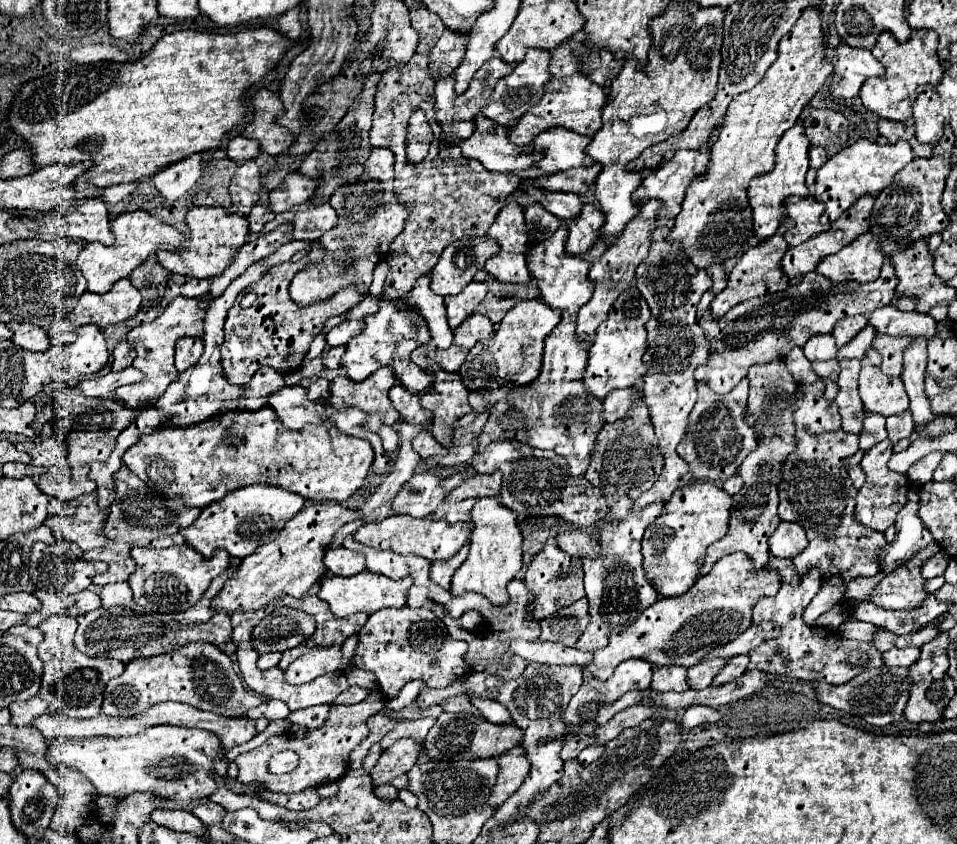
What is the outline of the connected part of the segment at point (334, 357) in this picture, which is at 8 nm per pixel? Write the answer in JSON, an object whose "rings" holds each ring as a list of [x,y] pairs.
{"rings":[[[336,346],[336,348],[330,348],[324,356],[324,366],[326,368],[340,368],[340,358],[344,356],[344,350],[346,346]]]}

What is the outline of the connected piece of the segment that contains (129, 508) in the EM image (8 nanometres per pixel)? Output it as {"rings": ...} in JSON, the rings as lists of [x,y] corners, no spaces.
{"rings":[[[122,466],[114,474],[114,484],[116,484],[114,486],[116,500],[112,502],[110,514],[108,514],[106,522],[104,522],[102,532],[100,532],[106,538],[122,540],[122,542],[138,542],[138,540],[152,540],[152,538],[166,536],[166,534],[176,534],[182,528],[190,526],[198,518],[198,514],[200,514],[198,508],[188,508],[180,500],[168,500],[168,498],[156,496],[126,466]]]}

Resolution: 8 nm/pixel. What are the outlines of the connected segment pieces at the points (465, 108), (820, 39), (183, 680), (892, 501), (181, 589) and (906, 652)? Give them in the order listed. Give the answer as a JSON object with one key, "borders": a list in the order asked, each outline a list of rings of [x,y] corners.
{"borders":[[[[492,58],[490,62],[486,62],[486,66],[480,68],[480,72],[474,76],[474,80],[470,84],[470,90],[466,90],[466,94],[462,94],[462,96],[456,96],[452,76],[436,80],[436,106],[434,106],[434,110],[436,110],[436,122],[442,128],[442,134],[440,134],[442,146],[440,148],[452,146],[452,144],[472,136],[472,130],[476,126],[476,116],[482,114],[482,106],[486,106],[488,98],[492,98],[492,90],[494,90],[496,82],[500,78],[504,78],[506,74],[510,74],[512,70],[514,70],[514,64],[504,64],[500,58]]],[[[808,8],[798,18],[798,22],[792,26],[792,30],[780,40],[780,54],[778,60],[768,68],[764,78],[752,88],[742,92],[740,96],[734,96],[728,112],[724,116],[724,122],[720,126],[718,140],[714,142],[710,150],[710,164],[708,172],[704,176],[698,176],[692,180],[692,184],[686,190],[686,198],[682,202],[682,210],[676,216],[676,224],[672,232],[668,234],[668,240],[680,240],[684,244],[684,250],[688,252],[692,264],[696,268],[710,268],[714,262],[724,262],[722,256],[738,256],[744,248],[746,240],[754,234],[752,230],[752,208],[748,204],[748,182],[754,176],[760,176],[764,172],[770,172],[774,166],[774,150],[782,134],[792,128],[806,104],[820,92],[820,88],[828,82],[832,74],[832,62],[826,58],[826,46],[824,46],[824,34],[820,28],[820,10]]],[[[188,644],[182,650],[172,650],[168,654],[160,654],[160,656],[152,656],[152,658],[138,658],[126,664],[126,670],[122,672],[122,676],[112,678],[104,690],[104,704],[102,704],[102,712],[108,716],[136,716],[142,714],[144,710],[148,710],[154,704],[160,702],[184,702],[190,704],[194,708],[206,710],[206,712],[214,712],[214,714],[226,714],[226,716],[236,716],[236,714],[246,714],[250,708],[260,706],[262,700],[258,694],[252,694],[244,688],[240,676],[234,672],[232,660],[218,650],[212,644]]],[[[882,440],[878,442],[876,446],[872,446],[860,466],[866,474],[866,482],[864,486],[858,490],[858,496],[856,496],[856,518],[860,524],[876,530],[876,532],[884,532],[888,526],[894,524],[896,520],[896,514],[900,512],[900,508],[904,506],[906,502],[906,494],[908,494],[908,488],[910,488],[910,482],[904,474],[898,474],[898,472],[892,472],[888,468],[888,460],[892,456],[892,442],[890,440]]],[[[186,544],[170,546],[164,550],[142,548],[136,554],[136,570],[130,576],[128,584],[134,592],[136,604],[144,606],[150,612],[178,614],[194,606],[202,598],[202,594],[208,590],[210,582],[216,576],[220,576],[228,566],[230,566],[230,554],[226,550],[216,550],[216,554],[206,560]]],[[[892,648],[882,654],[882,660],[886,666],[912,666],[920,656],[918,648]]]]}

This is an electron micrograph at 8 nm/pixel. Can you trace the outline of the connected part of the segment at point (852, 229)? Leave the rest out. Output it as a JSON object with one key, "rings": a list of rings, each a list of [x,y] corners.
{"rings":[[[868,194],[868,196],[860,198],[850,210],[846,210],[836,222],[832,222],[832,226],[830,226],[828,232],[818,234],[816,238],[810,238],[808,242],[804,242],[804,244],[800,244],[800,246],[796,246],[796,248],[792,246],[792,248],[784,254],[784,258],[782,258],[782,270],[784,270],[784,274],[786,274],[788,278],[794,278],[794,276],[798,276],[798,274],[804,276],[804,274],[812,272],[812,270],[818,266],[818,262],[820,262],[822,258],[826,258],[826,256],[830,256],[830,254],[836,254],[838,250],[842,250],[844,246],[848,246],[852,240],[856,240],[860,234],[868,232],[872,206],[874,206],[874,196]]]}

